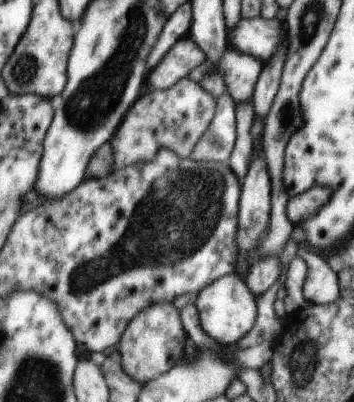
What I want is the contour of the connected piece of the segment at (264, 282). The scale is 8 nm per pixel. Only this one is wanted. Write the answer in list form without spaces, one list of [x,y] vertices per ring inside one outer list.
[[[265,255],[250,264],[243,282],[254,297],[261,297],[263,292],[278,279],[279,270],[281,270],[281,264],[278,256]]]

